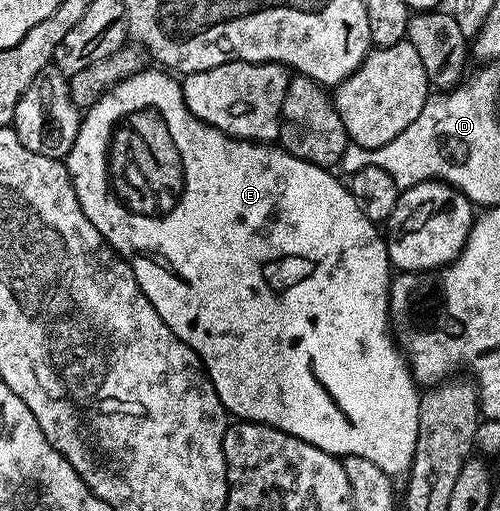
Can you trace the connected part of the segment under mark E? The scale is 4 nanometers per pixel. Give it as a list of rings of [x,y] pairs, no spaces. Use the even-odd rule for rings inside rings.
[[[144,69],[138,71],[135,75],[128,75],[126,79],[119,80],[115,86],[109,88],[100,97],[97,105],[86,108],[85,114],[82,116],[79,132],[77,133],[77,141],[73,141],[73,149],[68,153],[65,162],[67,164],[67,172],[71,178],[71,184],[77,193],[77,201],[81,205],[85,217],[89,221],[93,221],[93,225],[103,234],[107,244],[133,269],[137,285],[145,293],[145,297],[149,297],[153,309],[157,309],[157,313],[163,318],[165,325],[169,325],[169,329],[174,331],[185,345],[189,345],[189,349],[193,349],[198,353],[199,358],[203,360],[204,367],[207,368],[207,376],[211,378],[213,385],[217,389],[217,397],[221,397],[223,406],[227,408],[232,416],[248,423],[264,423],[270,427],[276,427],[336,457],[349,455],[365,457],[365,461],[373,461],[373,465],[377,465],[377,469],[381,469],[386,475],[392,477],[398,477],[398,475],[400,477],[406,476],[410,472],[413,453],[417,445],[420,392],[417,390],[417,384],[414,375],[411,374],[411,368],[408,367],[402,350],[397,346],[394,334],[389,333],[387,298],[391,295],[393,268],[391,259],[387,255],[387,244],[380,228],[372,223],[369,217],[365,217],[365,213],[361,213],[361,205],[357,205],[357,201],[351,196],[350,190],[345,186],[344,180],[342,183],[341,180],[334,179],[331,176],[332,172],[328,168],[318,167],[309,161],[301,161],[301,157],[293,157],[293,153],[289,153],[285,148],[278,145],[253,143],[250,139],[234,139],[224,131],[219,131],[216,127],[210,127],[207,123],[201,122],[185,105],[182,82],[174,74],[168,73],[166,70],[154,70]]]

